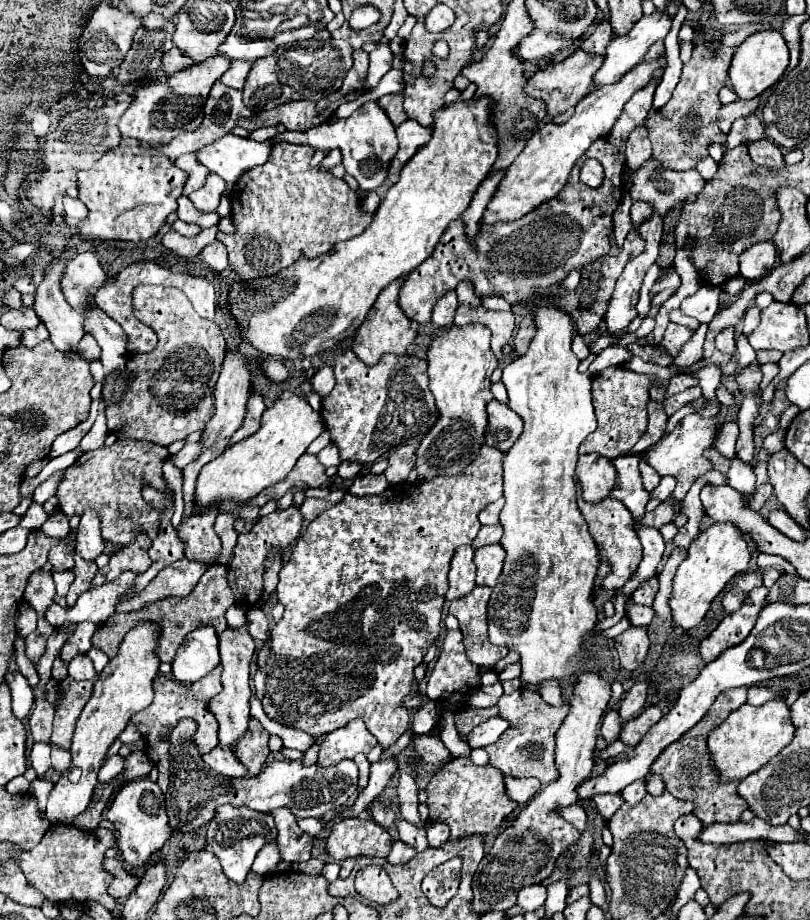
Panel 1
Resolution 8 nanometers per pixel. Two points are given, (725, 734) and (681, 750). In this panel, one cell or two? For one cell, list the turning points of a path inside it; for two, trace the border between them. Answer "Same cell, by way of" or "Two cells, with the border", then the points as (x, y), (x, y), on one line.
Two cells, with the border (719, 779), (719, 775), (714, 769), (714, 761), (710, 759), (709, 734), (718, 725), (721, 725), (731, 712), (747, 703)

